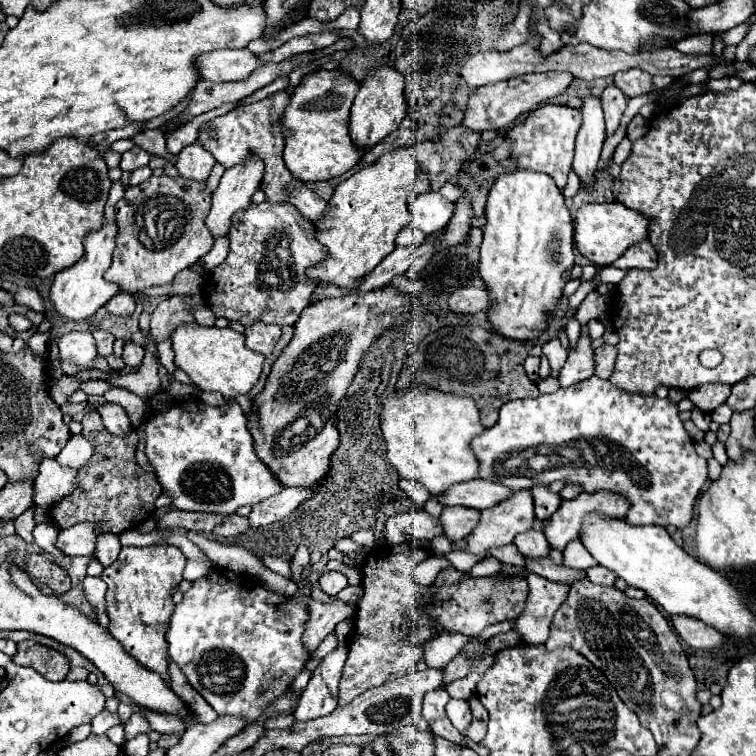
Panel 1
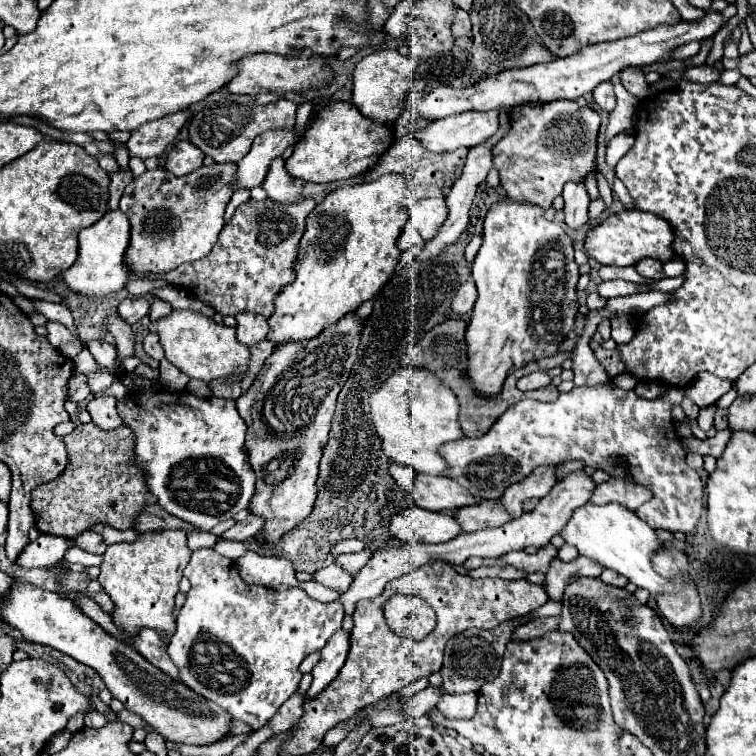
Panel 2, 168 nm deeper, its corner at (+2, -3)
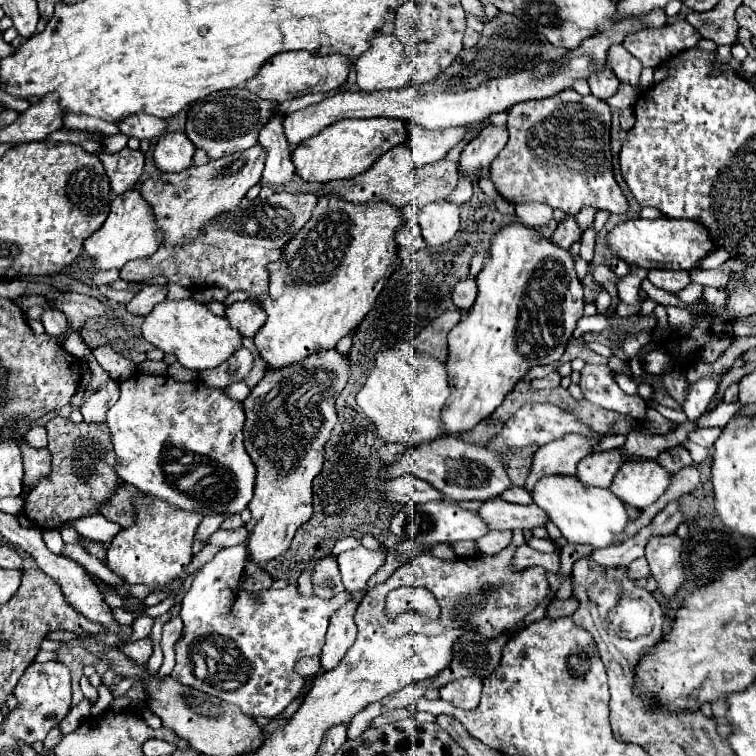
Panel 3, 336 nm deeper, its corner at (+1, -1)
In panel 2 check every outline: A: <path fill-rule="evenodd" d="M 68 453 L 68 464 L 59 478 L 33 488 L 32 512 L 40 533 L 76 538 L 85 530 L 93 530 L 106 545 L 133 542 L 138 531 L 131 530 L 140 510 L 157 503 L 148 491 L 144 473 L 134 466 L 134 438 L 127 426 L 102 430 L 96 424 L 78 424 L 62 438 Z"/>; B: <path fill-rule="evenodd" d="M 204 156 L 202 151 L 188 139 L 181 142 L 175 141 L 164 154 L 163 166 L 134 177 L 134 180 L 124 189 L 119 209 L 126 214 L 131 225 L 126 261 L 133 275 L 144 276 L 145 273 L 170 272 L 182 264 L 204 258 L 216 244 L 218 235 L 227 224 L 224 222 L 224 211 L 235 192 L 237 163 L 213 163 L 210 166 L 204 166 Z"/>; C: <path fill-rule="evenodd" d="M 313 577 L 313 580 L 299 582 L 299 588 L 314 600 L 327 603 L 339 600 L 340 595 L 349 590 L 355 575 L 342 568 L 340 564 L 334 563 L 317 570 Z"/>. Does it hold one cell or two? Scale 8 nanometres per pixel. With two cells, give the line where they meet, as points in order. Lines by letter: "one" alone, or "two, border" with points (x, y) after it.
A: two, border (89, 529), (92, 525), (99, 523), (109, 524), (117, 529), (130, 529)
B: two, border (203, 165), (183, 175), (176, 175), (163, 166)
C: two, border (314, 579), (327, 587), (335, 589), (340, 594)

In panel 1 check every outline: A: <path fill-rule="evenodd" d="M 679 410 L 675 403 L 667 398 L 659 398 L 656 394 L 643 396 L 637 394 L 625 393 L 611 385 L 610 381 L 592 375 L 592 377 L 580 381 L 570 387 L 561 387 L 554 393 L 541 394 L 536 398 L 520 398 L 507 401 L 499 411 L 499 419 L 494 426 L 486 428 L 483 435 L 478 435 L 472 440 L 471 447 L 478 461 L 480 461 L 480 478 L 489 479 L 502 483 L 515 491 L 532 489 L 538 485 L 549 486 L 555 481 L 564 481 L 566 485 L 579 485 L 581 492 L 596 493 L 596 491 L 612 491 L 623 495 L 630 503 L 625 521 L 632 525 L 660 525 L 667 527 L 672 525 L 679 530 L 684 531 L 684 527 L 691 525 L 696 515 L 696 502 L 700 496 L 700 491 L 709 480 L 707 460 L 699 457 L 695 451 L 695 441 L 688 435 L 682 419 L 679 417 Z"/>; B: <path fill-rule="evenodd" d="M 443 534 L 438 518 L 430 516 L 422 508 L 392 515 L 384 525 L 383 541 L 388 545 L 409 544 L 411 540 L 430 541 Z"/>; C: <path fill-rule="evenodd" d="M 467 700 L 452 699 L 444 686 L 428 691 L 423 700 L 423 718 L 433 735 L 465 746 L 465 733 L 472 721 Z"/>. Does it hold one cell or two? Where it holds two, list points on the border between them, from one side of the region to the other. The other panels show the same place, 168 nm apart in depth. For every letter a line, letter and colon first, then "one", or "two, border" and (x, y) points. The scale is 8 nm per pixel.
A: one
B: one
C: two, border (450, 697), (445, 704), (445, 714), (451, 724), (463, 734)

